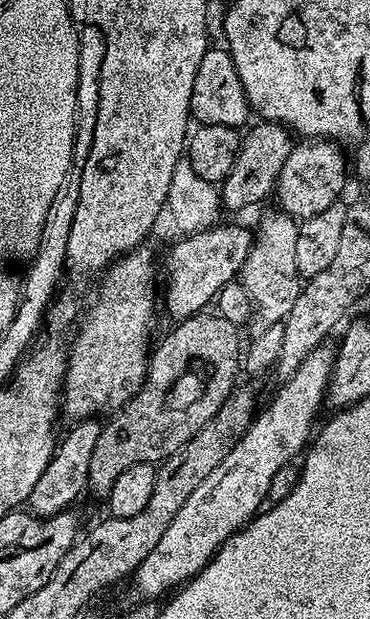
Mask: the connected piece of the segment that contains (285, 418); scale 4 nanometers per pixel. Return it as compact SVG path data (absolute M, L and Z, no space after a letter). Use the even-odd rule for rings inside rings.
M331 347L314 349L302 366L294 370L292 377L279 385L281 388L272 401L259 409L244 437L236 443L234 450L230 450L230 454L226 454L226 458L222 458L222 462L218 462L214 474L210 474L210 478L206 478L206 482L186 498L182 510L178 510L170 526L166 526L166 534L162 534L158 546L146 554L146 562L142 562L130 577L130 585L140 595L141 601L159 601L163 592L171 593L187 584L212 561L216 551L234 533L265 507L274 474L278 474L282 466L293 463L313 439L312 423L320 407L325 407L328 379L332 377L335 361L336 353Z

